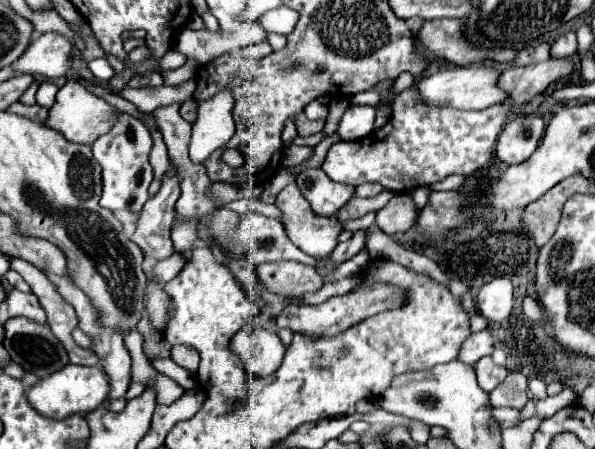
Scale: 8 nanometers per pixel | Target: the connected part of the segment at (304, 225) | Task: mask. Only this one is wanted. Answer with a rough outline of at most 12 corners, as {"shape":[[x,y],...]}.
{"shape":[[296,184],[276,196],[290,240],[324,266],[338,244],[342,224],[312,214]]}

